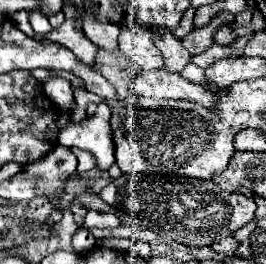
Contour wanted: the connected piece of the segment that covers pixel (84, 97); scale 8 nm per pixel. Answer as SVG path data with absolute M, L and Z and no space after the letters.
M76 87L76 89L74 89L74 97L76 97L76 111L72 113L72 121L74 121L74 123L80 123L80 121L86 117L86 105L88 105L90 101L96 101L96 103L102 101L99 96L90 93L90 91L84 89L84 87Z

